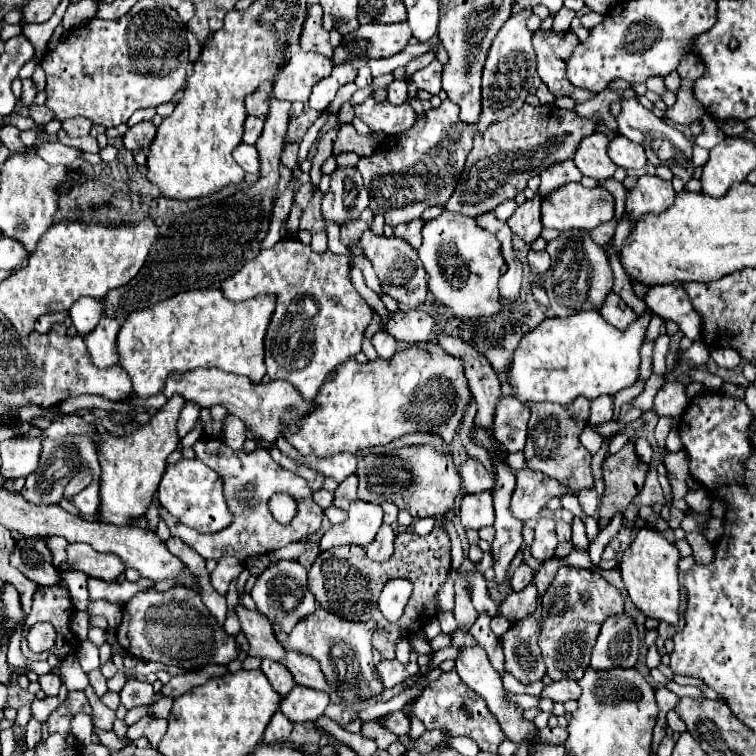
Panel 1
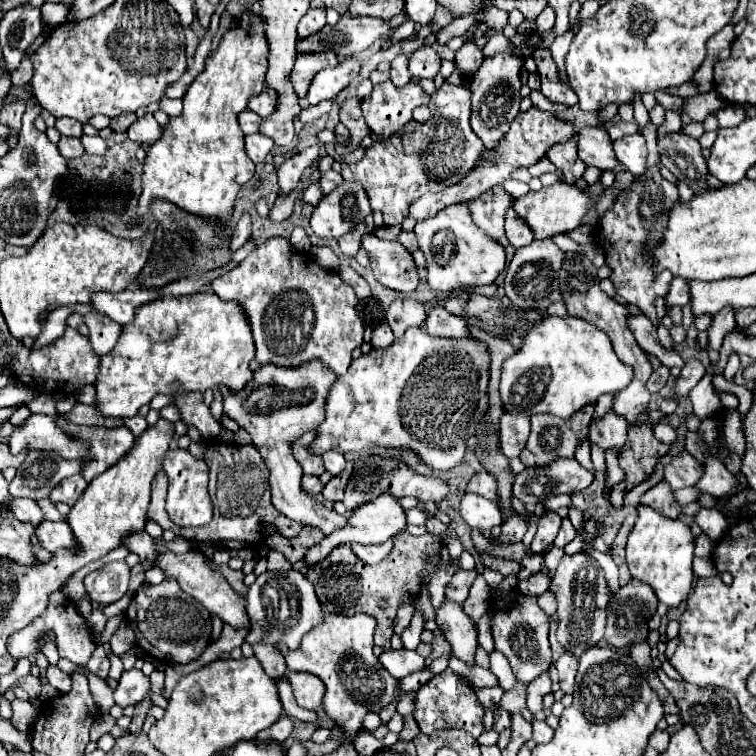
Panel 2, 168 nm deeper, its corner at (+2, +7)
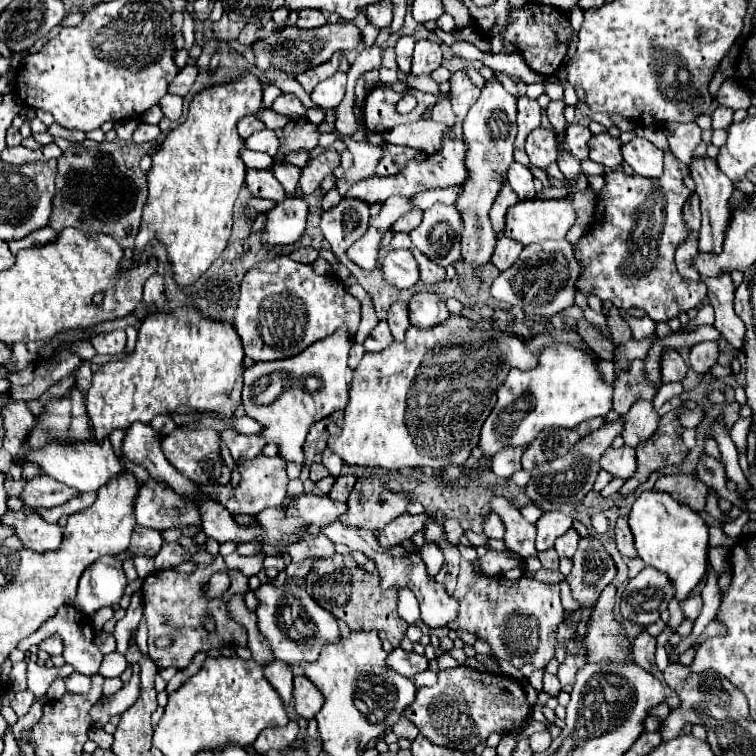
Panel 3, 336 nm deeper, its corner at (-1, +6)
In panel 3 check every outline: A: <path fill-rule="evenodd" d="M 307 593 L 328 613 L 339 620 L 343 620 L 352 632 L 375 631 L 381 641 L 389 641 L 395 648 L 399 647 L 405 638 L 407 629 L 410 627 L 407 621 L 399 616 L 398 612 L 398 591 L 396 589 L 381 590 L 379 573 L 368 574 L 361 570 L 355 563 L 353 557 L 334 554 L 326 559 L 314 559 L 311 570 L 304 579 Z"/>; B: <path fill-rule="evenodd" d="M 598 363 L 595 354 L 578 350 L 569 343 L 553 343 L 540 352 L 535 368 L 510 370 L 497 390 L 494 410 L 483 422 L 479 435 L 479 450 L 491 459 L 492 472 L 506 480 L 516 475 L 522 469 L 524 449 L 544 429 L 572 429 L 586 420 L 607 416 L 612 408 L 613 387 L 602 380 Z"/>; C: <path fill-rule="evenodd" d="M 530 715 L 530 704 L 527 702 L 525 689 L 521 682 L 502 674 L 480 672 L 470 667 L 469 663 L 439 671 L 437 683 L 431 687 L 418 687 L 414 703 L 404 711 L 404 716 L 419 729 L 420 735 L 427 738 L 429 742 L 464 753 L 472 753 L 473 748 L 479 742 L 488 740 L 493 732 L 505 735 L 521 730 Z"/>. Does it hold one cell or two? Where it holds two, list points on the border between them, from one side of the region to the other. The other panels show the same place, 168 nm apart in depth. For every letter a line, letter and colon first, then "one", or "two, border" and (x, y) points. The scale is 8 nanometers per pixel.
A: one
B: two, border (523, 449), (519, 446), (507, 446), (491, 459)
C: one

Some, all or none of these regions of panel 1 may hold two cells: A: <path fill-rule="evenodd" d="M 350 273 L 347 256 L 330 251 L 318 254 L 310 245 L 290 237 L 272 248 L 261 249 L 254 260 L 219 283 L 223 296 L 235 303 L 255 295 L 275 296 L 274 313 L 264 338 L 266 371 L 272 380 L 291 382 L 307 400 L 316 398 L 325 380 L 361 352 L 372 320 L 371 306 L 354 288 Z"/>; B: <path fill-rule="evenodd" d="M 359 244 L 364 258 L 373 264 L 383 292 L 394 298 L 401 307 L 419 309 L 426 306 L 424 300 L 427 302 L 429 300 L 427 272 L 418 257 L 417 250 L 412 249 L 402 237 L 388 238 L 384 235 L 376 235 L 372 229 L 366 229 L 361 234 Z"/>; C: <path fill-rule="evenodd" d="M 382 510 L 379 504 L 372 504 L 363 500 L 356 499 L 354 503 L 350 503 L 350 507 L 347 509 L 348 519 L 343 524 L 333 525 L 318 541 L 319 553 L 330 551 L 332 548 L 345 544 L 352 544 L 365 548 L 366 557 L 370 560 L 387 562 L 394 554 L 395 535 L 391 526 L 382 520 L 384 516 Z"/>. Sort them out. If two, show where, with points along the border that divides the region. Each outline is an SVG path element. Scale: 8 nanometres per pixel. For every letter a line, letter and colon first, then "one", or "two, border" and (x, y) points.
A: one
B: one
C: two, border (384, 523), (376, 533), (374, 540), (365, 548)

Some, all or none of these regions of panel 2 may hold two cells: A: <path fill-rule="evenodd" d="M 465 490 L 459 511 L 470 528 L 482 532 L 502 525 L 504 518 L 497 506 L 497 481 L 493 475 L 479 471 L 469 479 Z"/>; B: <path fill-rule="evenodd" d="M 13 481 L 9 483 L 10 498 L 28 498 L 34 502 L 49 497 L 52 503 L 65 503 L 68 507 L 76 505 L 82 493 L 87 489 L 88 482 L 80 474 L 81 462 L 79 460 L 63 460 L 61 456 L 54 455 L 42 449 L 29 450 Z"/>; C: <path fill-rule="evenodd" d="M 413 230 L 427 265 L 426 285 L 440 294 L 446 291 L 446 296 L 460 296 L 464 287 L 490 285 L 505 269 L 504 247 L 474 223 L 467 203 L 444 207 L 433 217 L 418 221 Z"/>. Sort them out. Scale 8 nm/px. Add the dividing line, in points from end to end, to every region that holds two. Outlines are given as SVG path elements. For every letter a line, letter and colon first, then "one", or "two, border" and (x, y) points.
A: two, border (466, 492), (480, 494), (496, 502)
B: two, border (78, 474), (73, 473), (70, 476), (66, 476), (51, 490), (48, 494), (49, 496)
C: one

